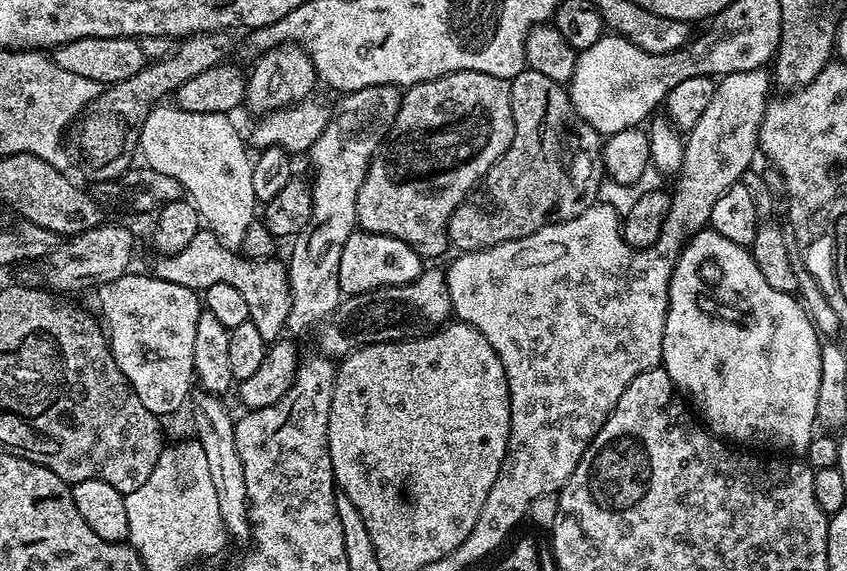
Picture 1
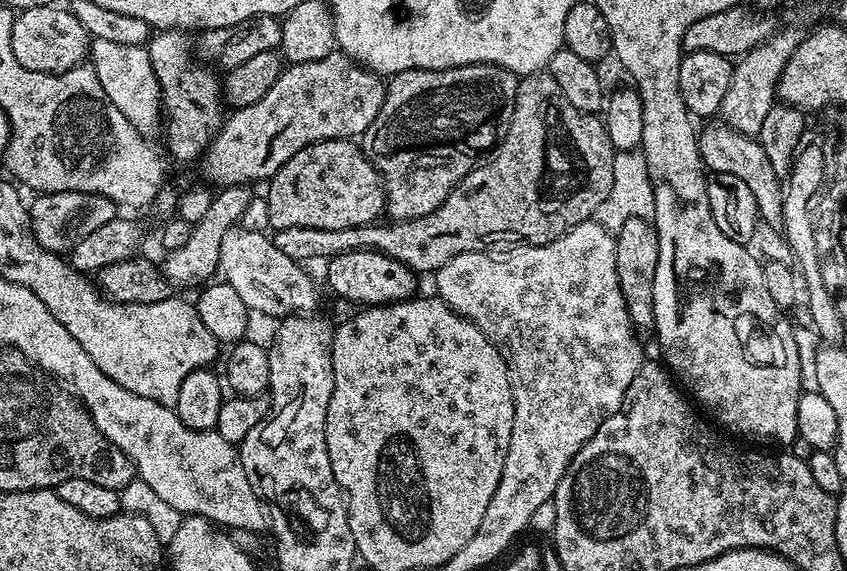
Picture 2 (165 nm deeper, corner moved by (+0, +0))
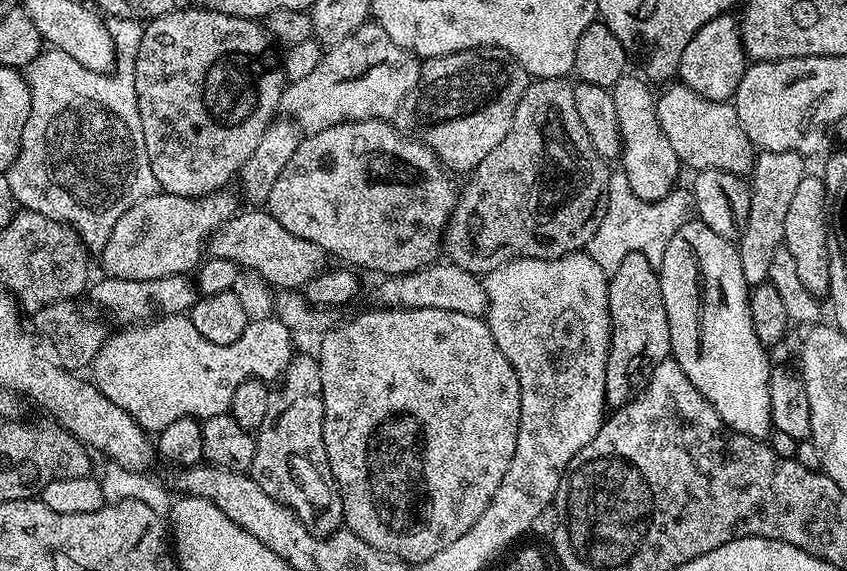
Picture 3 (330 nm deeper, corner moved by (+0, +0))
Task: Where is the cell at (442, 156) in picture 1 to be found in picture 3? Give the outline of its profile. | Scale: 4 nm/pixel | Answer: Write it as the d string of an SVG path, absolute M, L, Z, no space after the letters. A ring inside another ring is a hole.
M471 48L445 56L434 56L421 63L418 82L414 90L406 94L402 106L398 106L394 123L401 132L423 140L444 161L445 168L456 174L468 174L479 166L490 150L494 150L494 146L498 146L498 142L502 142L502 138L506 138L514 122L514 110L518 110L518 102L529 83L527 70L501 48Z

